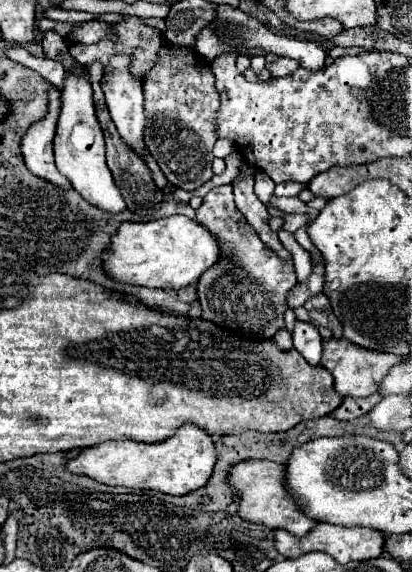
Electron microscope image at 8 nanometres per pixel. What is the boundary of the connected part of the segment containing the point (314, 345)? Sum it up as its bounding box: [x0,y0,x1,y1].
[293,320,323,366]

